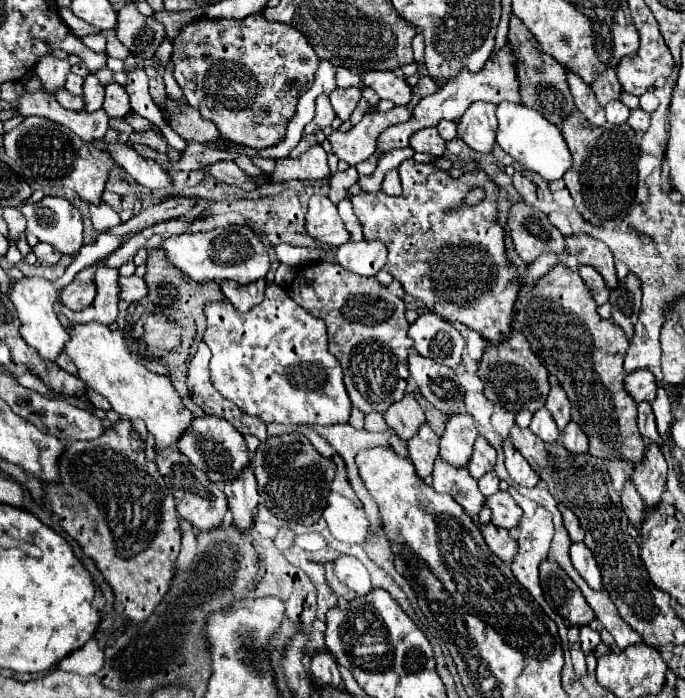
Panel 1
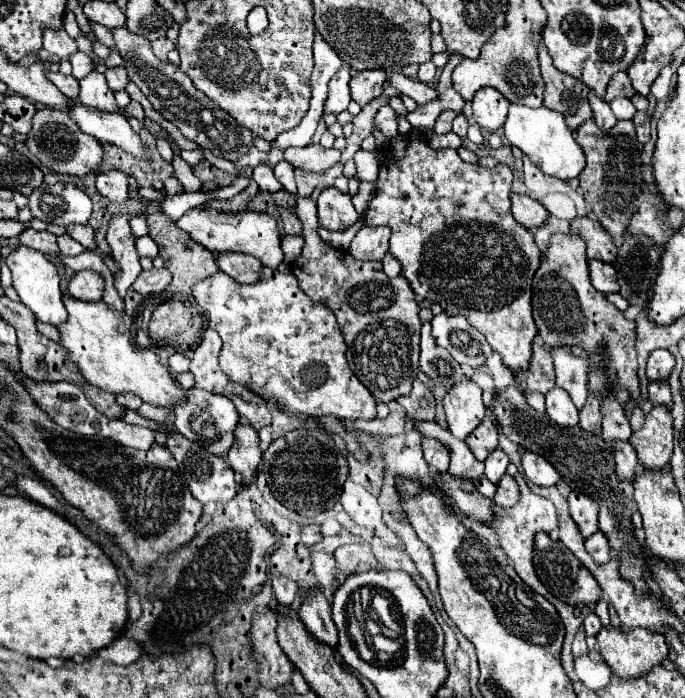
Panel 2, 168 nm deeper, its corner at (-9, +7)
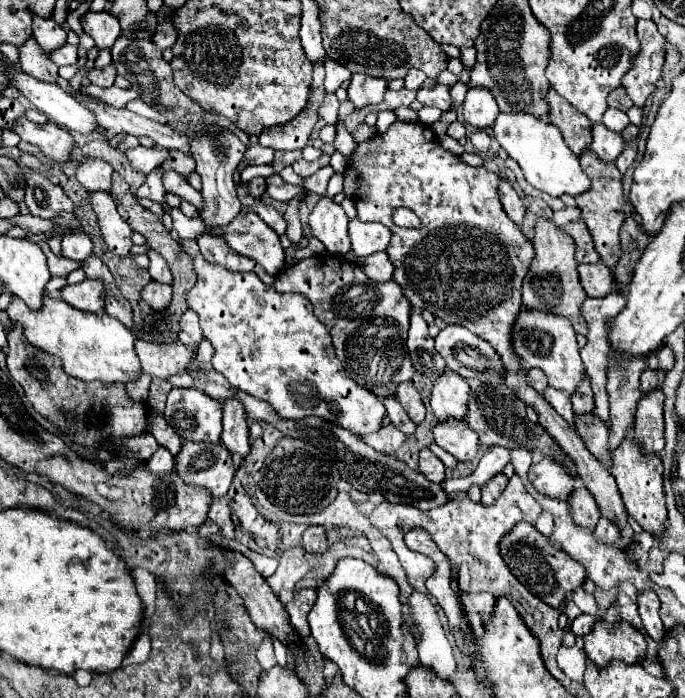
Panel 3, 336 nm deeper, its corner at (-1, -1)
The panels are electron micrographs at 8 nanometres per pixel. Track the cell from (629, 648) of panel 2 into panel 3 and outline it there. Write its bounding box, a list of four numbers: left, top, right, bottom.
[583,620,647,668]

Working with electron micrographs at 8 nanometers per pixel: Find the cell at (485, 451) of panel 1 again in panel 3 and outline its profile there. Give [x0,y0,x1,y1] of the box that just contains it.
[435,424,479,462]

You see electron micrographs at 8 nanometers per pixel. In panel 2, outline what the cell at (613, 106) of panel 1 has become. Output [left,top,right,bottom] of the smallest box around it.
[609,98,637,120]

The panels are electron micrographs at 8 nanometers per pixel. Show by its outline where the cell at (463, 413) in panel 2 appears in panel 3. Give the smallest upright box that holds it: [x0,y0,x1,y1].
[431,370,469,422]

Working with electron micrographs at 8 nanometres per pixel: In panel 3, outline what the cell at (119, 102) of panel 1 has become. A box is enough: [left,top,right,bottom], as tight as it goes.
[87,64,117,88]

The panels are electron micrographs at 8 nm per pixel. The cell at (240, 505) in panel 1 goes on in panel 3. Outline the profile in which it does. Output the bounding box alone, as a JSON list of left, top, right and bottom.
[221,400,251,458]

